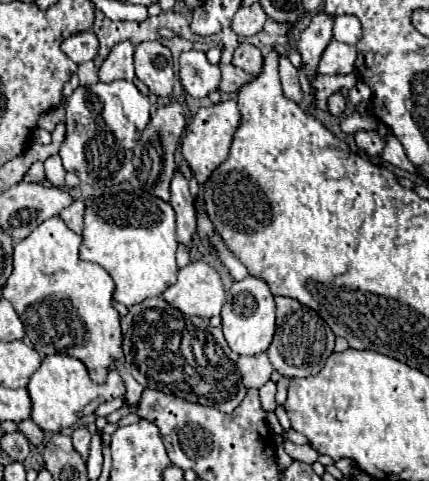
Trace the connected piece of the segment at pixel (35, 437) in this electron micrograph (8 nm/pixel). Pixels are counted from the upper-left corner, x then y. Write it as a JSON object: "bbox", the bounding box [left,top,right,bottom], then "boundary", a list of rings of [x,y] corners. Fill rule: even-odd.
{"bbox":[18,418,44,446],"boundary":[[[30,418],[24,420],[24,422],[18,422],[18,430],[24,432],[24,434],[30,438],[30,442],[32,442],[34,446],[42,444],[42,440],[44,440],[44,432],[42,432]]]}

